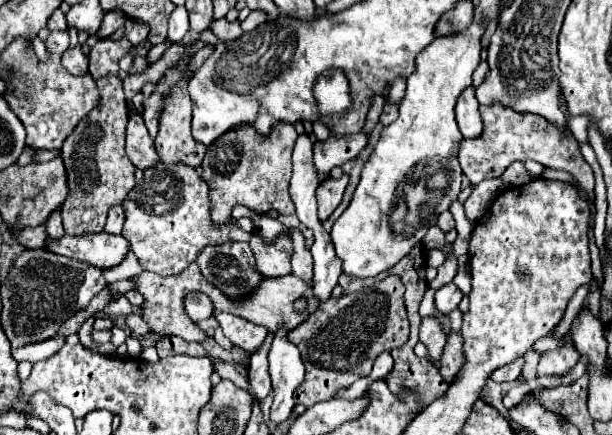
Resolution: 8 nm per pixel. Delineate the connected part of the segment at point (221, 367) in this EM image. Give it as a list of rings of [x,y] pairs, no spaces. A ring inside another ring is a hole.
[[[221,359],[215,360],[214,369],[222,379],[232,381],[237,387],[247,390],[248,385],[246,379],[235,369],[233,364],[230,364]]]

